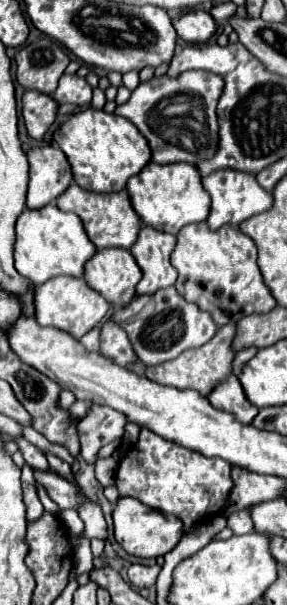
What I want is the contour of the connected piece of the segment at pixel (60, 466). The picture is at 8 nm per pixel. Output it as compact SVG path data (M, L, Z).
M47 455L47 461L49 461L49 465L51 465L53 471L61 473L61 477L65 477L65 479L69 479L69 481L75 483L75 479L73 479L73 475L71 475L71 467L69 467L69 463L65 463L63 459L59 459L57 455Z

